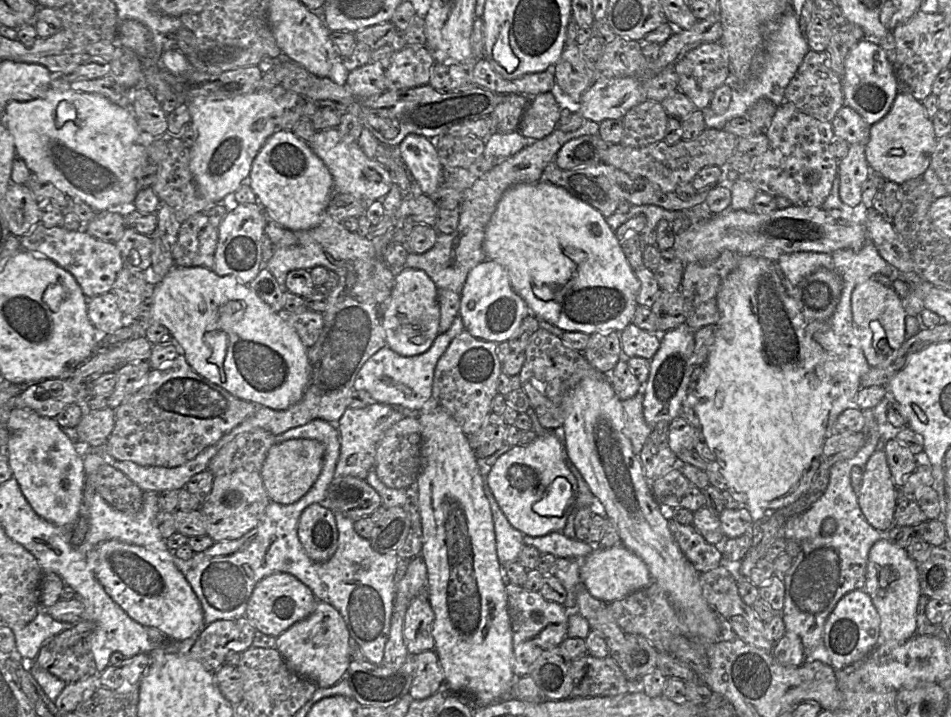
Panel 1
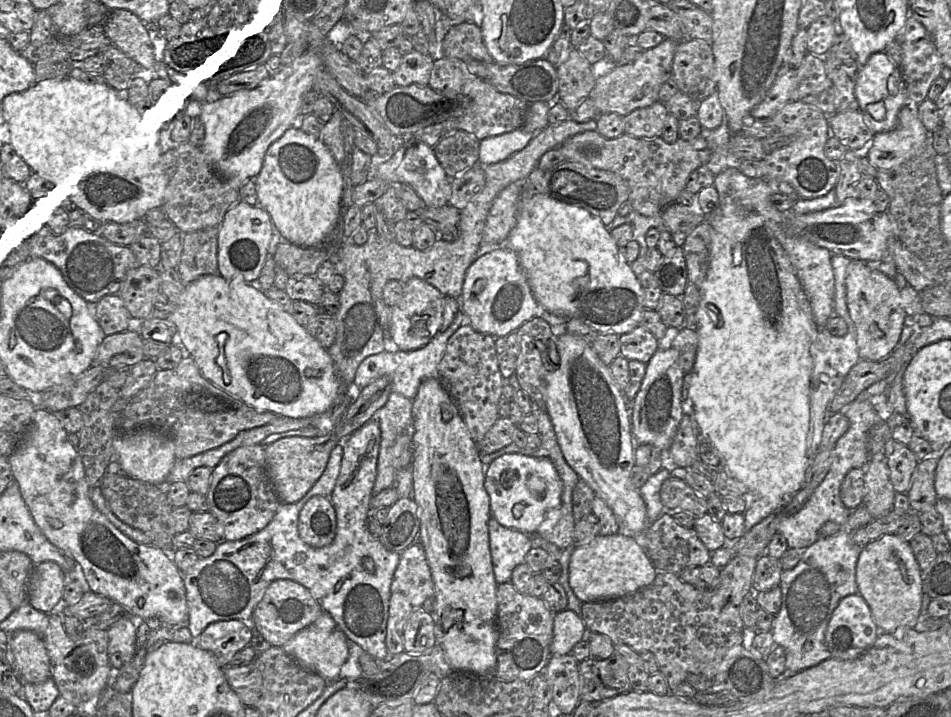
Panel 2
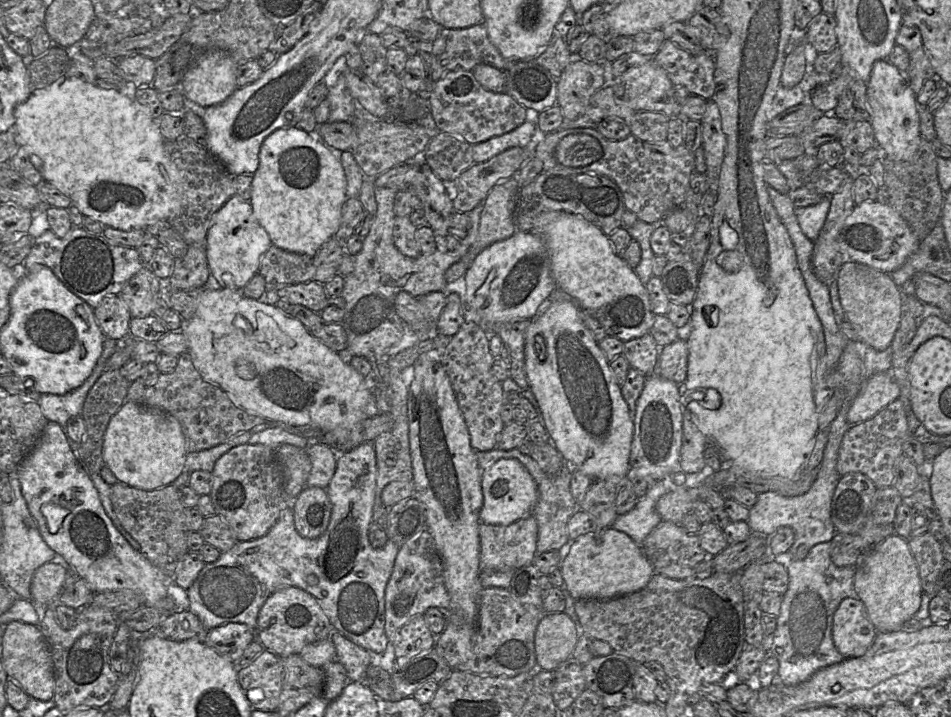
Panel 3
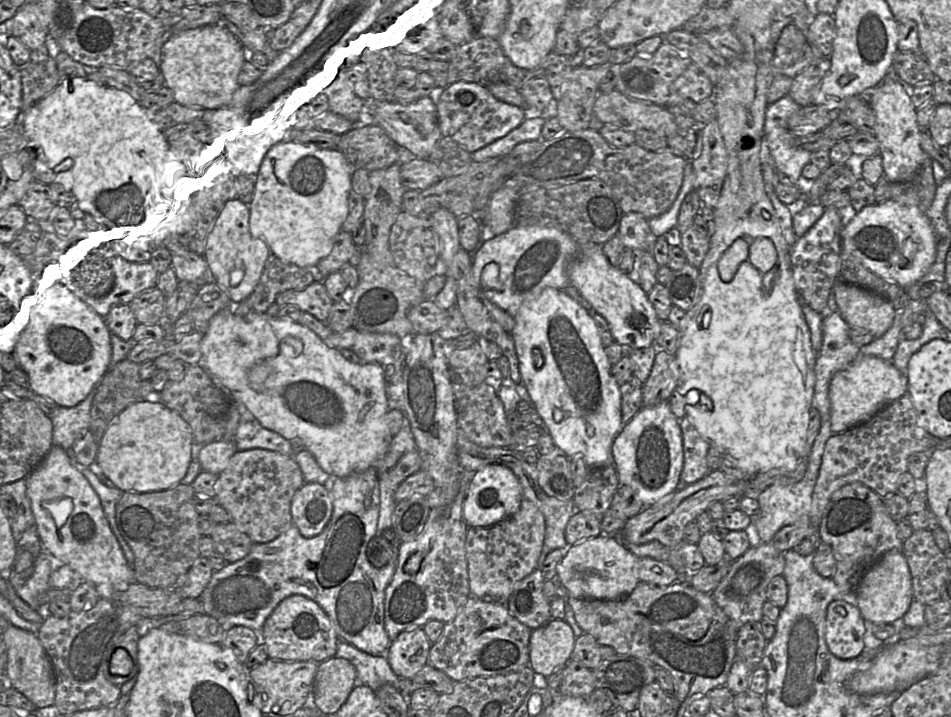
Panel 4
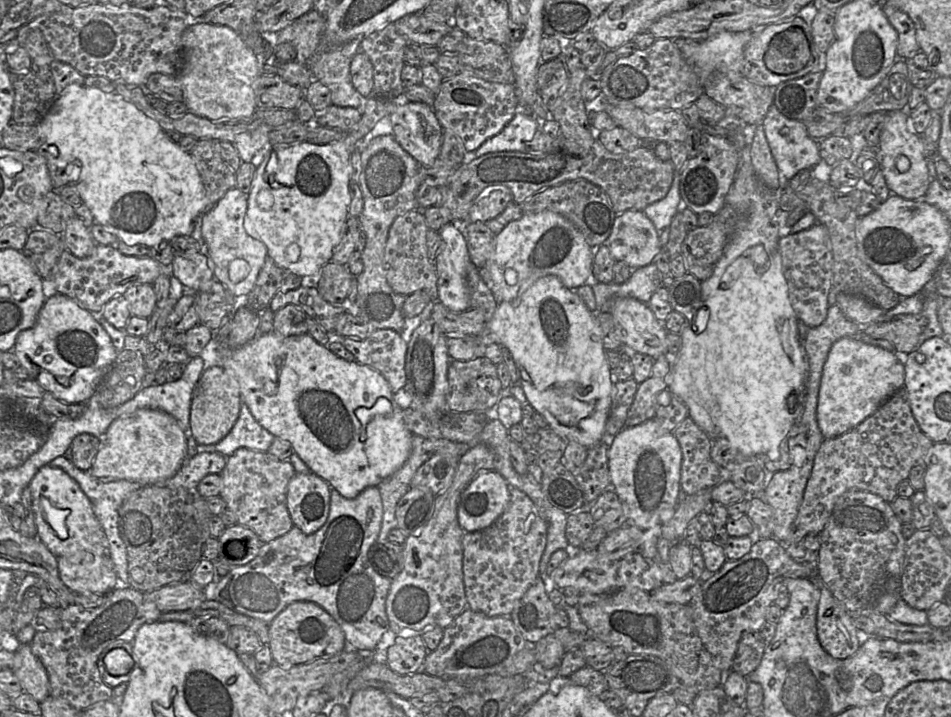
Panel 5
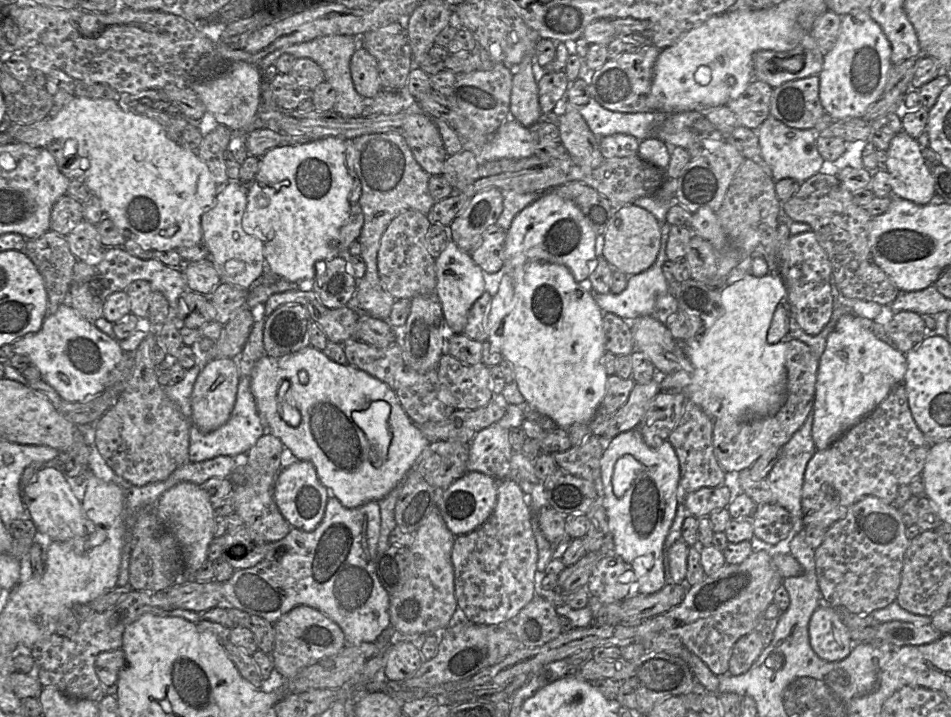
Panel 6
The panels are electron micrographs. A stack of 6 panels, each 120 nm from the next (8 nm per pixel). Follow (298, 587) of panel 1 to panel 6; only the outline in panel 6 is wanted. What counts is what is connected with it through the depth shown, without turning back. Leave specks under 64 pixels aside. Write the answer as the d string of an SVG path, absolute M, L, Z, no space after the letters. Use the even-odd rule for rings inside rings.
M300 605L285 613L274 624L275 638L270 654L274 668L286 679L322 659L336 655L347 643L341 628L319 610Z

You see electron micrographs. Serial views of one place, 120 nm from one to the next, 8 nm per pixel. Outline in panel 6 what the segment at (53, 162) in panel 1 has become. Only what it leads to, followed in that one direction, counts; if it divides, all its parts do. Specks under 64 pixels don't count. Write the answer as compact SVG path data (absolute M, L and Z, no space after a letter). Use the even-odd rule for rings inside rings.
M74 96L62 108L55 108L54 113L50 116L52 116L53 140L66 141L68 139L75 139L77 141L77 154L80 157L87 158L89 160L89 168L84 172L81 180L91 191L92 195L98 197L103 212L108 215L109 219L112 220L114 225L126 239L135 241L143 249L158 251L176 250L182 246L193 246L203 242L201 217L214 206L219 186L216 184L206 163L202 161L196 153L168 139L164 128L154 120L149 119L146 116L139 115L133 110L121 109L118 103L114 100L89 99Z

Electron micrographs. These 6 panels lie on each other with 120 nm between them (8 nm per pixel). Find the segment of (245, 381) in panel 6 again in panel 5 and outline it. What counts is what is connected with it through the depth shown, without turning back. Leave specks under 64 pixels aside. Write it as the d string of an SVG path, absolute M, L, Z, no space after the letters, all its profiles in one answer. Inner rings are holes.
M242 401L238 419L231 431L215 445L200 447L202 450L211 450L228 457L239 448L266 452L274 438L255 420L247 404Z

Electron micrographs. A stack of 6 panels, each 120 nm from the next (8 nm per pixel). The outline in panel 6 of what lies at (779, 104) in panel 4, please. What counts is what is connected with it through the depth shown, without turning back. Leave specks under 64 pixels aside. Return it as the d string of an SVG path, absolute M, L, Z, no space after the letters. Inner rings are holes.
M769 115L757 130L761 149L762 164L775 181L791 178L804 182L820 172L825 160L816 147L817 135L813 129L797 129L786 126L773 116Z

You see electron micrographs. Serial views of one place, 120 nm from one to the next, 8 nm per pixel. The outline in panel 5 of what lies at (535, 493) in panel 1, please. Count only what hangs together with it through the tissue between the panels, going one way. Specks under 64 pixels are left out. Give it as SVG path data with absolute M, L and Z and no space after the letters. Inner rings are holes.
M481 470L463 491L458 508L459 525L465 532L483 530L507 509L510 486L495 470Z

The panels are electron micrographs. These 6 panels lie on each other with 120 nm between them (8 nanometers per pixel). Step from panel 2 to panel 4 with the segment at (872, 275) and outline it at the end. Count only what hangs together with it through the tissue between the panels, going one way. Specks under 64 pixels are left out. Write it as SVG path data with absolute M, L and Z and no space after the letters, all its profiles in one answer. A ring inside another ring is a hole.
M840 278L833 292L838 311L850 327L866 329L878 338L893 324L895 308L885 298Z

